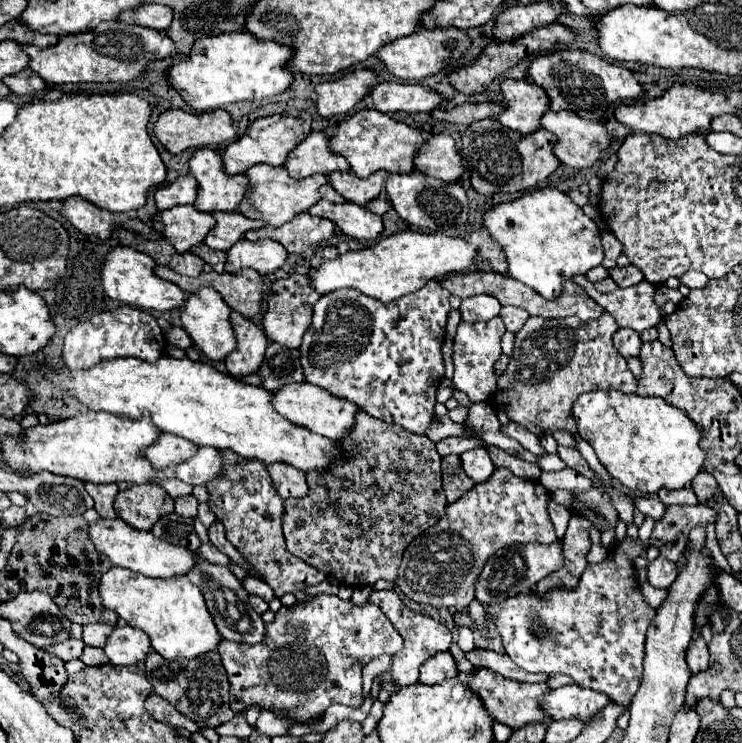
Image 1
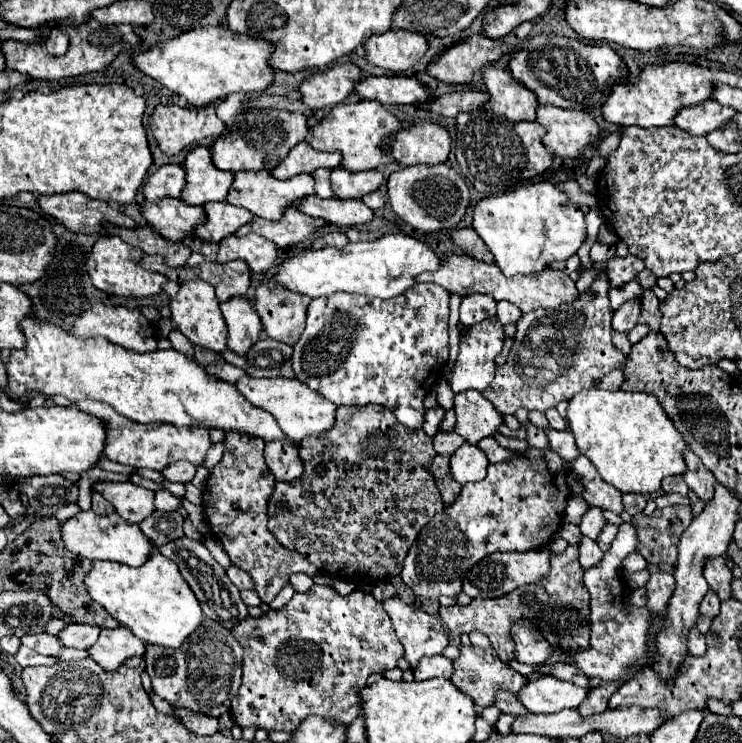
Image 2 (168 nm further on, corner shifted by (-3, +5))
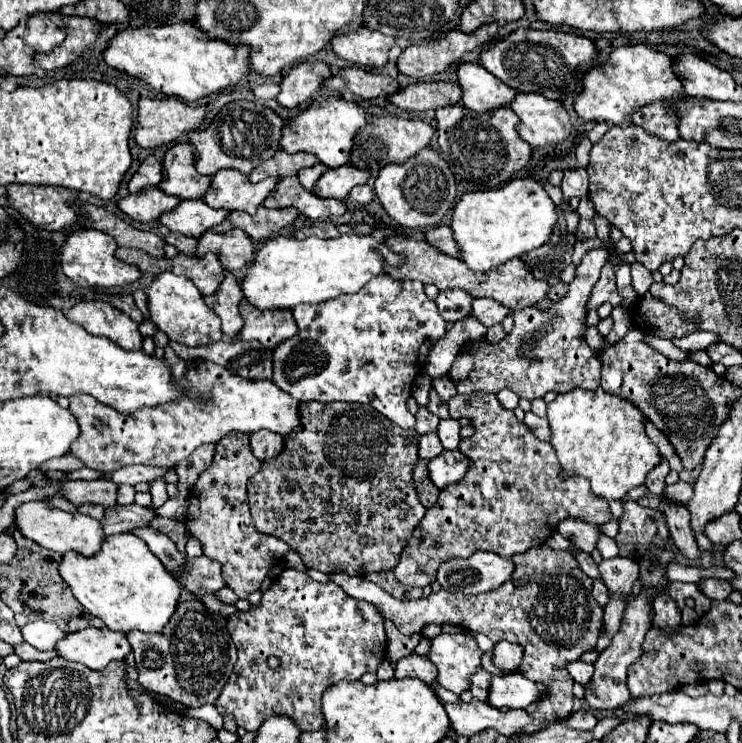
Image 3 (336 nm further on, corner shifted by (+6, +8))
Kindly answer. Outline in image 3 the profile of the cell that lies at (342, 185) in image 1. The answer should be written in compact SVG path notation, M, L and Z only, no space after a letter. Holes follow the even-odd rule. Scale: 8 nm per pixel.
M341 165L335 169L327 169L317 179L313 193L319 197L343 201L355 185L363 185L363 183L367 183L367 179L369 179L369 171L355 169L351 165Z

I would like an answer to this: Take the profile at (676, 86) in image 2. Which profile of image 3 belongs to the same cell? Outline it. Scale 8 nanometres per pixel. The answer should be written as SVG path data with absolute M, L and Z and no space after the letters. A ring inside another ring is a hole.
M621 45L611 51L605 65L591 67L583 75L583 89L577 95L573 109L583 121L605 121L609 125L627 127L631 115L639 107L661 99L673 99L681 91L683 85L673 73L669 55L653 51L647 45Z

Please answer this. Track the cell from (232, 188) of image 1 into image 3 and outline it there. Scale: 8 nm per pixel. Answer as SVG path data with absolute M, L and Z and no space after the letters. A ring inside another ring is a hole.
M191 143L173 145L163 157L163 179L159 189L181 199L201 199L211 185L211 177L195 171L193 157Z

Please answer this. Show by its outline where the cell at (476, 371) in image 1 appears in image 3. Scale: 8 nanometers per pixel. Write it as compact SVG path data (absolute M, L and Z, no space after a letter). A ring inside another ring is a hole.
M469 353L467 355L457 355L457 359L455 359L455 363L453 363L451 371L449 371L449 377L453 381L465 379L471 373L471 369L473 369L473 361L475 361L475 357L469 355Z

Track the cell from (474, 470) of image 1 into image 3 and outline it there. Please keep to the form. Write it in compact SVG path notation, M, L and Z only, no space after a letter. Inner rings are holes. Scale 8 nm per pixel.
M443 451L435 459L429 461L429 479L439 487L447 487L463 479L469 469L469 459L461 455L461 451Z

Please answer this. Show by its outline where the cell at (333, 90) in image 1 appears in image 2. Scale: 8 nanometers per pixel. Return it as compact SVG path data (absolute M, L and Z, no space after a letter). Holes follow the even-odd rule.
M340 64L326 72L316 72L300 84L302 102L312 110L332 108L344 102L354 92L354 84L360 80L362 70L356 64Z

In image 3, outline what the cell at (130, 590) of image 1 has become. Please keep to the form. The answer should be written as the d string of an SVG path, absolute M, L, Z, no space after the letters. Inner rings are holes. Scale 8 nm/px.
M111 535L103 541L103 547L99 553L91 557L77 555L77 551L67 551L63 553L63 561L59 565L59 575L63 581L71 587L75 599L95 617L99 617L107 629L111 631L121 631L127 633L131 629L137 631L147 631L147 633L159 633L171 619L171 615L177 609L179 603L179 583L173 579L173 575L163 567L163 563L149 551L149 547L131 535Z

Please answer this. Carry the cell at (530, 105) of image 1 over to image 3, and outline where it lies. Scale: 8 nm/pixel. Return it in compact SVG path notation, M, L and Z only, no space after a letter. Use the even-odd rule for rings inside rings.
M461 63L457 67L457 81L463 91L461 103L477 113L507 107L517 95L517 91L501 83L479 63Z

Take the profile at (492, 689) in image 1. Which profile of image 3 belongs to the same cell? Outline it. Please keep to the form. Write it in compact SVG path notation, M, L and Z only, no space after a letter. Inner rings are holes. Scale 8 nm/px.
M439 633L431 639L427 659L431 659L431 663L435 663L439 669L437 681L441 687L459 695L469 689L471 677L481 667L481 653L483 651L477 647L477 643L463 633Z

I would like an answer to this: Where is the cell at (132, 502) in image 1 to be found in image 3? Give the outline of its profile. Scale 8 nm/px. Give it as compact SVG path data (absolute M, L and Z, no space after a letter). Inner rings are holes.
M105 479L97 481L65 481L59 487L59 495L71 501L73 505L99 503L103 507L113 507L117 497L117 485Z

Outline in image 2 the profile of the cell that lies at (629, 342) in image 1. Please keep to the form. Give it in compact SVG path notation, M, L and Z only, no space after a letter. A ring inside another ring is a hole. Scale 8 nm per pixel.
M640 302L623 304L613 314L612 328L614 328L616 332L628 334L628 332L638 324L638 316L640 316Z

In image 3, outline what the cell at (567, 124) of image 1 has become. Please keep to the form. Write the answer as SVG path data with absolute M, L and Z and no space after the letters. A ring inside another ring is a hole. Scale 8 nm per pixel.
M519 93L509 107L521 119L515 127L517 133L531 147L559 143L569 137L571 123L559 101L549 101L535 93Z

